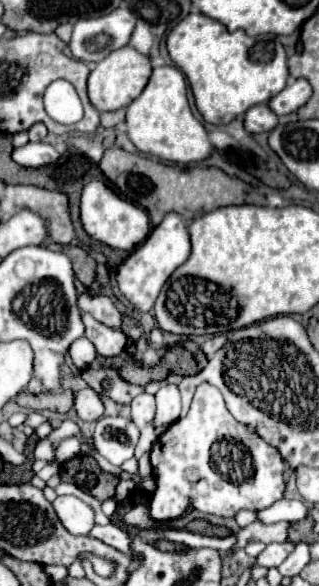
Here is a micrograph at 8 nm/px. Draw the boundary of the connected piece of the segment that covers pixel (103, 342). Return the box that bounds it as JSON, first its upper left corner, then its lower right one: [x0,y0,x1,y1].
[83,314,127,356]

